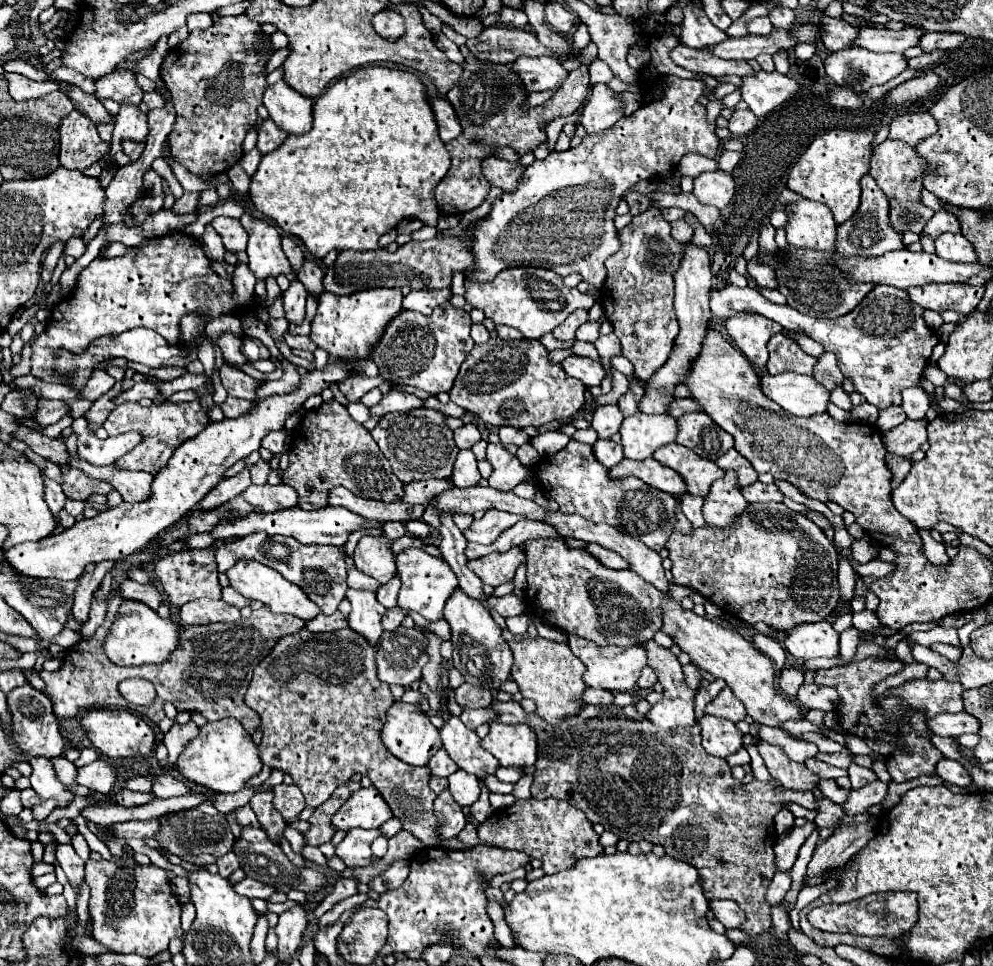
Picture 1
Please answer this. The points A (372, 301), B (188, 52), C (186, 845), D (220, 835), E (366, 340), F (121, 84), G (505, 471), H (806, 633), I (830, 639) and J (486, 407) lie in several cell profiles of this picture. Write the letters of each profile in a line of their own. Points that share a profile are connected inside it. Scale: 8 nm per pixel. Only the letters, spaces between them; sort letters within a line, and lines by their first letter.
A E
B
C D
F
G
H I
J

